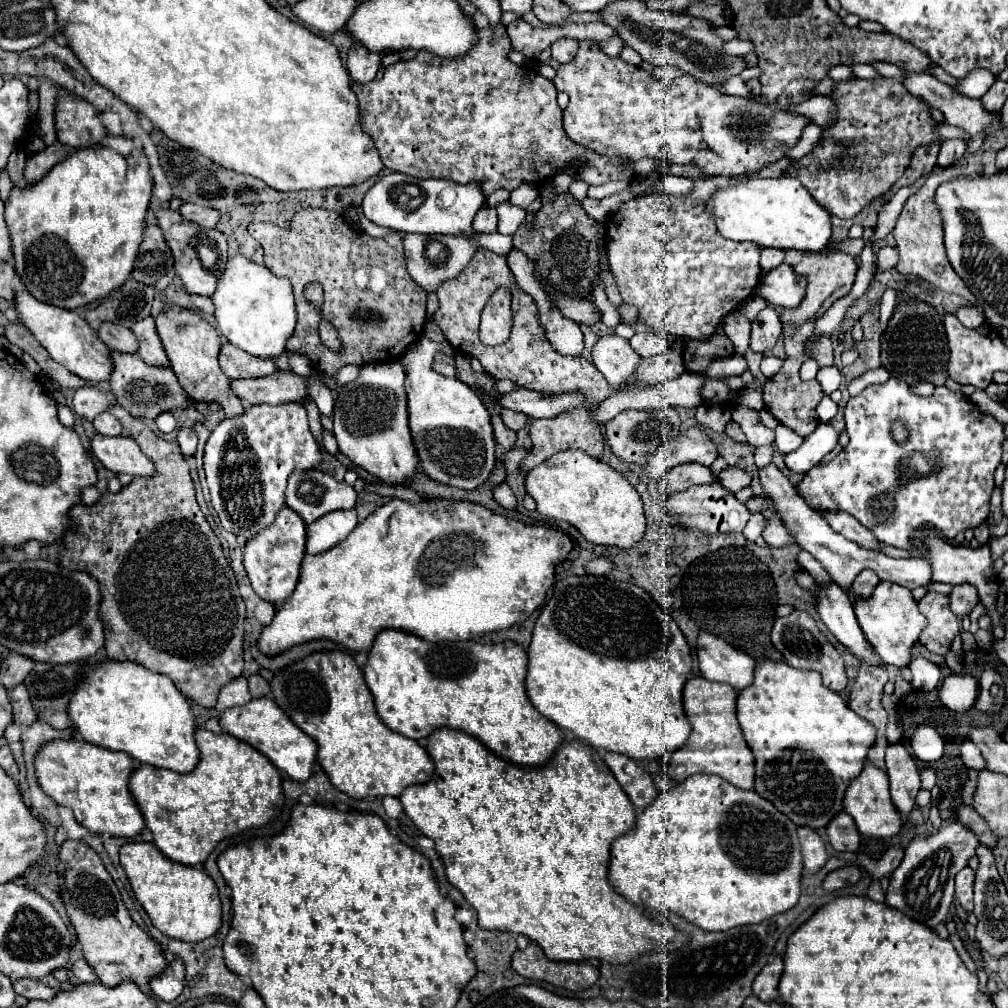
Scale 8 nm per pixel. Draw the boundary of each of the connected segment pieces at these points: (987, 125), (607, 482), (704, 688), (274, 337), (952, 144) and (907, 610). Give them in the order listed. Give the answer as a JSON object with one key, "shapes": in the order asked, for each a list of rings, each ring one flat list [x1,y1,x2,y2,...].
{"shapes":[[[908,72,908,76,910,76,910,78,908,78,908,84,904,84,904,88,906,88,912,96,924,100,930,108,942,110,948,124,958,126,958,128,964,128,970,136,976,136,980,130,988,130,988,132,992,134,992,132,996,132,998,128,1002,128,1000,114,998,114,998,112,988,112,988,110,984,110,984,106,982,106,980,100,968,100,968,96,960,96,956,90,952,90,952,88,946,86,946,84,942,84,940,80,936,80,936,78,934,78,932,74,928,74,928,72,914,72,914,74]],[[580,450,558,452,548,462,536,466,526,476,526,490,536,500,540,514,570,522,592,544,628,550,646,532,642,498,634,486,612,466]],[[692,678,684,688,684,710,692,724,692,734,680,750,674,752,676,782,684,782,694,774,718,774,730,784,752,790,754,788,754,754,748,748,742,728,736,718,738,692,730,684,710,682,706,678]],[[234,256,220,276,212,302,216,304,220,332,232,344,260,358,276,358,286,352,286,342,292,338,296,326,296,304,288,278,278,278,266,266,244,256]],[[944,140,940,144,940,154,938,154,938,162,936,164,940,168,950,168,962,158,964,150,966,150,966,142,964,140]],[[880,582,868,600,854,600,854,612,866,640,878,652,884,664,896,668,910,664,912,646,918,642,920,632,926,628,926,618,918,610,918,602,912,598,912,592,908,588,900,588,892,582]]]}

